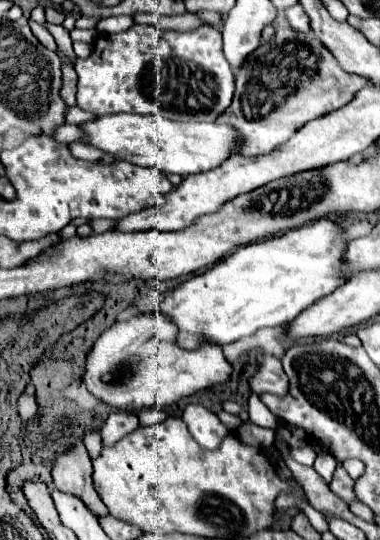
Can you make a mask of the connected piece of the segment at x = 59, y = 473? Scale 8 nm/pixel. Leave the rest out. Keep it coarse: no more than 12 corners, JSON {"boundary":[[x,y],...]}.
{"boundary":[[82,441],[58,455],[58,491],[84,499],[98,519],[108,515],[92,487],[92,461]]}

